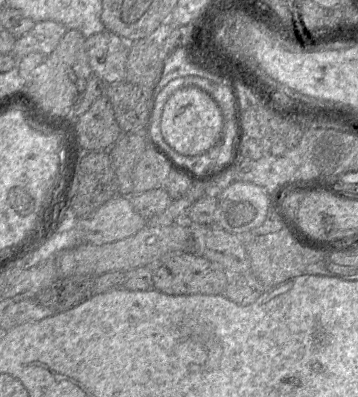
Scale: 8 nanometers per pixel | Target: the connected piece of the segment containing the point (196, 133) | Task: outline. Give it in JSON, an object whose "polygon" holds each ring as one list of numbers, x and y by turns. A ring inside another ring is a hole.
{"polygon":[[195,86,176,90,163,107,160,130,165,142,178,154,193,157,210,150,221,138,223,115,214,99]]}

